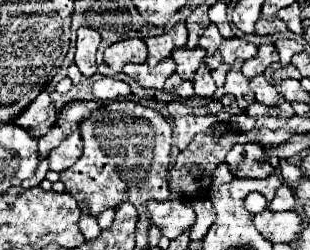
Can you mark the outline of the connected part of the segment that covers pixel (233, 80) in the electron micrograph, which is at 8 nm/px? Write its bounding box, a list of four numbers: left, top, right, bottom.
[223,59,255,109]

